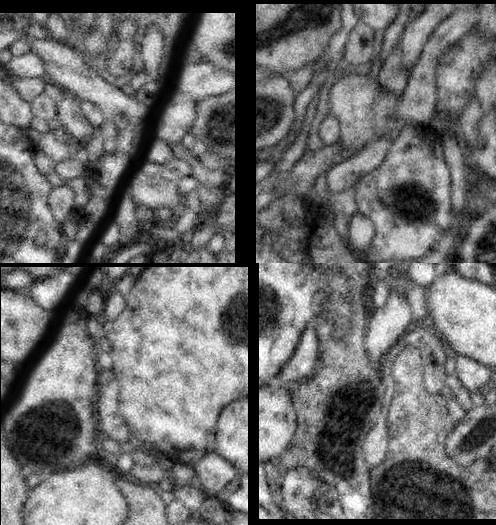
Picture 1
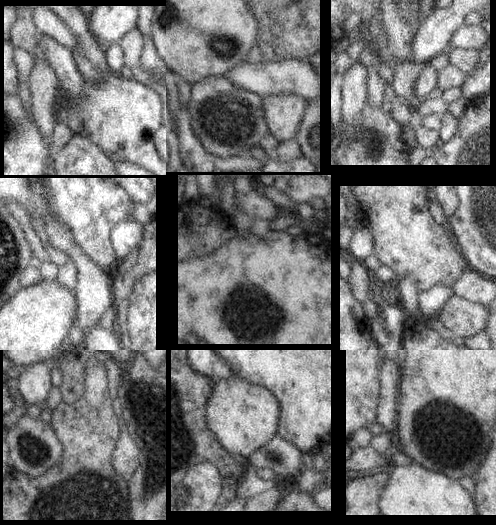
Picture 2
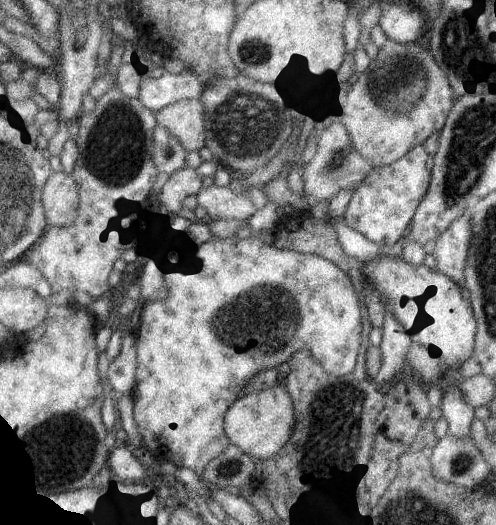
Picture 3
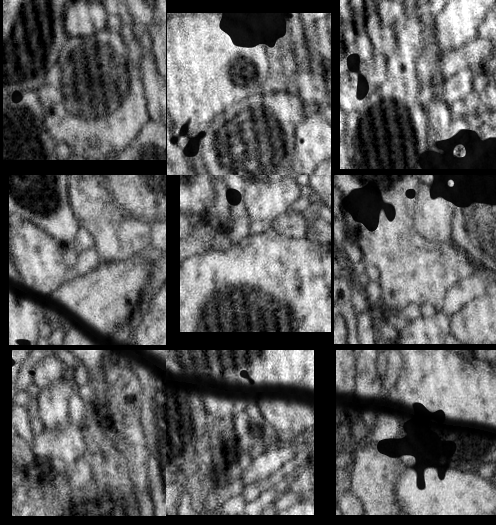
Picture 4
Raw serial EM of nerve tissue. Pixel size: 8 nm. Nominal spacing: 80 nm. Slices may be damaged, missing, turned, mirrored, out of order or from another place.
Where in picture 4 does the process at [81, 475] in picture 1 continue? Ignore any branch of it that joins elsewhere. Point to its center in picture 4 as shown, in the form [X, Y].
[445, 507]

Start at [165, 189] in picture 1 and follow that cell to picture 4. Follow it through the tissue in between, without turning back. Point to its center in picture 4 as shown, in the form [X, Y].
[267, 201]

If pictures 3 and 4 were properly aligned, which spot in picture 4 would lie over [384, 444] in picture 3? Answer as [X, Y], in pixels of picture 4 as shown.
[130, 414]

